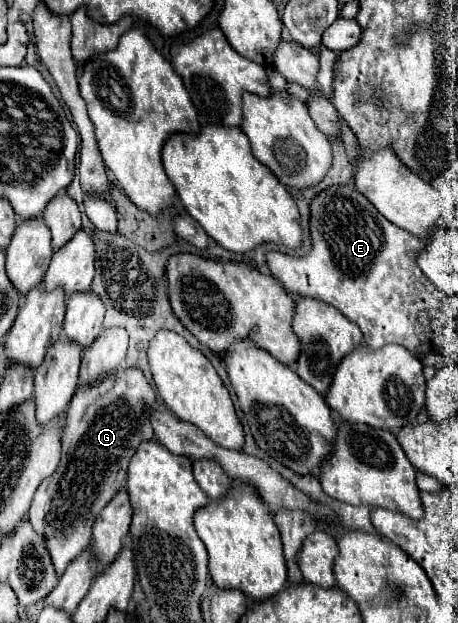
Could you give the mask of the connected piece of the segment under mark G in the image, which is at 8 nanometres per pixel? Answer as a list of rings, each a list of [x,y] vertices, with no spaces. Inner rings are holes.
[[[119,369],[99,385],[79,387],[67,409],[61,433],[61,459],[51,477],[41,481],[35,491],[29,523],[43,535],[57,579],[79,553],[91,543],[91,525],[95,515],[111,501],[127,479],[127,465],[135,449],[145,439],[155,439],[149,415],[143,405],[157,407],[157,395],[149,381],[137,369]]]

